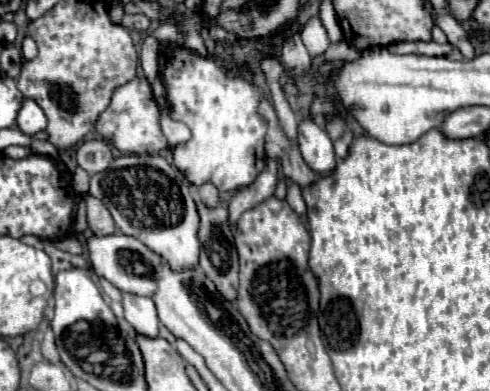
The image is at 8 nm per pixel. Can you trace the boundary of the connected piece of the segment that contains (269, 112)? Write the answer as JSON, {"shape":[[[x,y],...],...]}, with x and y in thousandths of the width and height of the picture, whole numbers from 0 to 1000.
{"shape":[[[551,256],[535,261],[531,286],[547,307],[547,343],[543,343],[543,389],[547,389],[547,404],[571,409],[576,445],[584,455],[592,455],[596,465],[604,465],[612,481],[637,476],[653,450],[624,425],[624,414],[612,399],[608,373],[584,353],[580,332],[567,317],[567,302],[563,302],[563,286],[559,286]]]}

